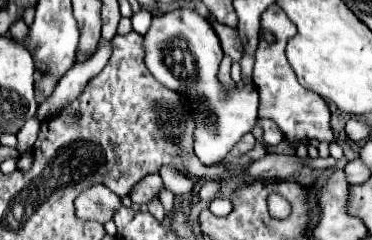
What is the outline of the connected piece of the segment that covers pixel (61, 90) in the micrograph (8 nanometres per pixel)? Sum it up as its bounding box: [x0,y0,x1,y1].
[35,40,111,122]

